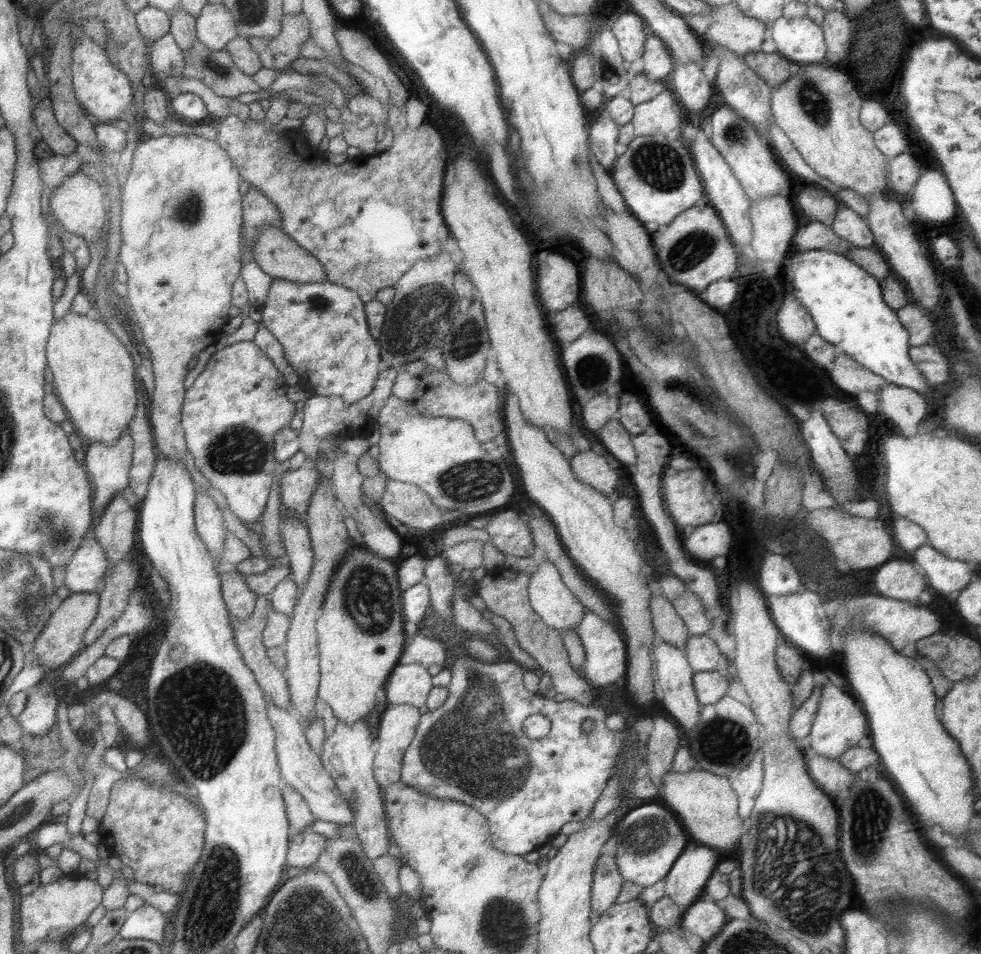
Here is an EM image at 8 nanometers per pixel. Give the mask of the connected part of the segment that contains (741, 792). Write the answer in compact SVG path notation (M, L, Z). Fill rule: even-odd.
M763 750L755 754L751 764L737 776L731 776L731 788L739 800L739 816L747 820L755 808L755 800L763 788Z

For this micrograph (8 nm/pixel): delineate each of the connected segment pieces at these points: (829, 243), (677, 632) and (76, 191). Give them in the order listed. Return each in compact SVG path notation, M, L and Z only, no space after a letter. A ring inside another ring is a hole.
M811 222L803 226L803 234L797 238L793 244L795 248L801 250L831 250L835 254L847 256L851 262L861 266L867 274L871 274L877 280L885 280L891 276L889 262L879 250L869 250L869 248L853 248L851 242L839 238L831 226L823 226L821 222ZM849 250L849 252L845 252Z
M657 598L657 610L651 610L653 616L653 630L655 636L663 640L663 644L669 644L677 650L685 650L689 640L689 630L685 622L679 622L671 604L667 600Z
M75 172L67 180L63 180L51 194L49 194L49 208L55 220L63 226L63 230L83 236L89 242L97 244L97 240L105 234L105 222L107 222L107 208L105 208L105 192L99 186L97 180L85 176L83 172Z

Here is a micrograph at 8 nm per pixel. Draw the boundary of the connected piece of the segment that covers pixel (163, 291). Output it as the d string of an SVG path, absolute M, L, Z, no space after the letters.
M161 136L161 138L143 138L135 152L133 152L133 166L129 172L127 182L123 184L123 194L121 194L121 248L119 248L119 264L125 266L127 270L127 296L125 302L129 304L129 312L133 312L133 322L137 322L141 334L143 334L143 344L147 346L147 352L151 354L151 366L153 366L153 376L155 376L155 386L153 386L153 396L151 396L151 408L149 408L149 424L153 428L153 440L157 444L157 450L161 456L167 456L169 460L179 460L185 464L185 452L187 452L187 442L185 434L181 428L181 408L185 400L185 376L189 374L187 364L193 356L201 354L209 344L217 344L219 336L225 334L225 324L229 324L229 308L231 308L231 286L235 278L241 274L241 244L239 244L239 230L243 226L243 198L239 196L239 184L241 176L233 162L229 160L229 154L215 142L215 140L205 140L201 136Z

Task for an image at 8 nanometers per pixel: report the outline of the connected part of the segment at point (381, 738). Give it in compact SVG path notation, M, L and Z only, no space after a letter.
M389 706L379 722L373 774L381 790L401 780L401 762L413 742L421 714L415 706Z

